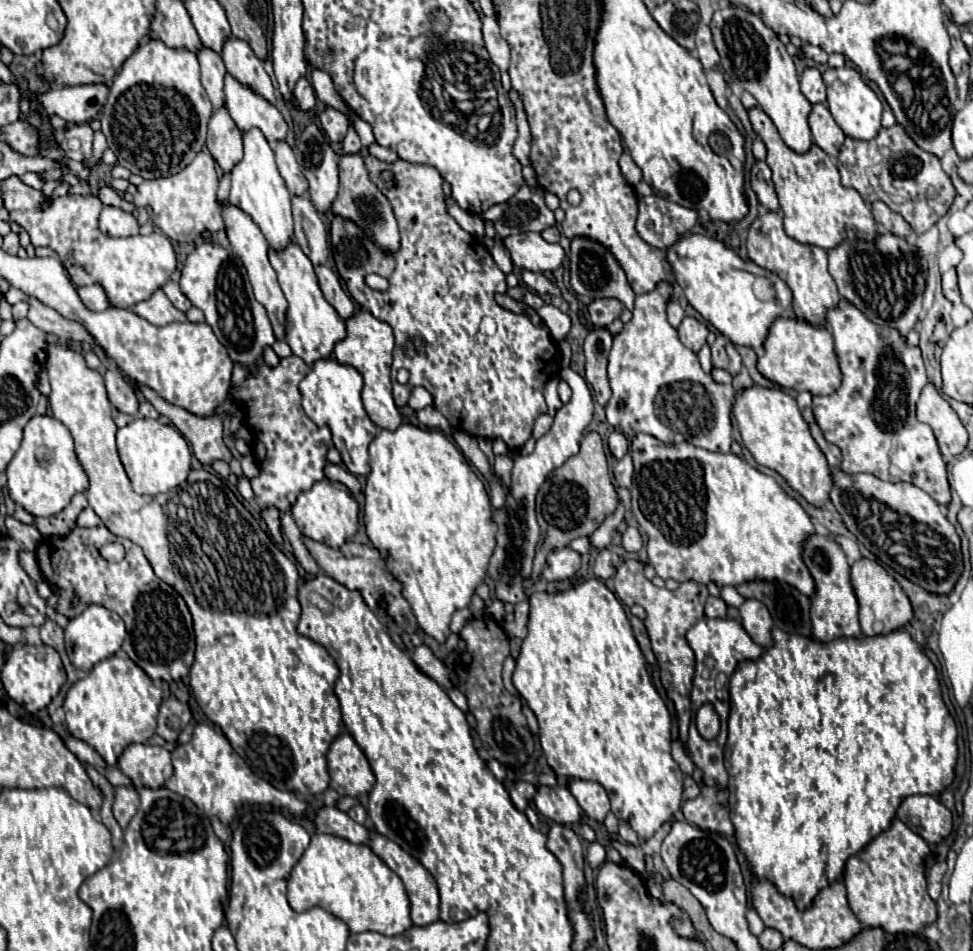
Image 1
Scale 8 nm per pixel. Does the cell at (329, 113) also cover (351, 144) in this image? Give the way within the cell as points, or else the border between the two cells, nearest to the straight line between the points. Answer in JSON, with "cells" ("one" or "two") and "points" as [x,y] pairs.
{"cells":"two","points":[[339,145],[343,142],[343,139],[346,137],[349,128],[349,119]]}

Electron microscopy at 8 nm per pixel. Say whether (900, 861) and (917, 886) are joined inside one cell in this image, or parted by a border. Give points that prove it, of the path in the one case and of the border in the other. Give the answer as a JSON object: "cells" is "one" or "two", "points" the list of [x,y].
{"cells":"one","points":[[908,873]]}

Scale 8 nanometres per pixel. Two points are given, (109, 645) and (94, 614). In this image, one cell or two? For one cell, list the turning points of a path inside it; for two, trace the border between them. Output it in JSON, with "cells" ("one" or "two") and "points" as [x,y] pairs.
{"cells":"one","points":[[107,624]]}

